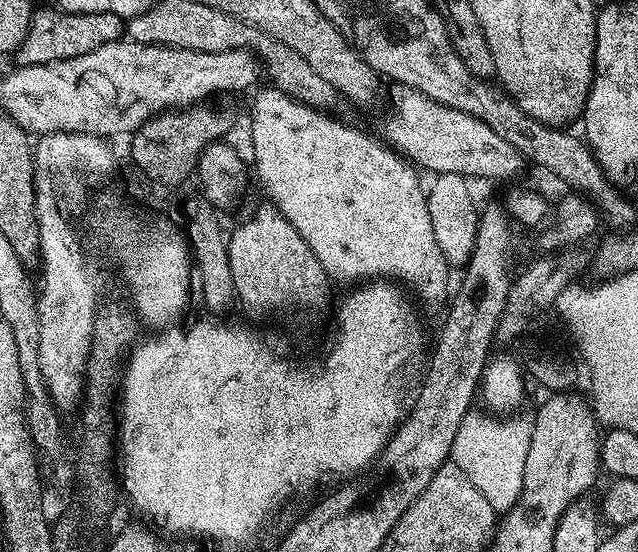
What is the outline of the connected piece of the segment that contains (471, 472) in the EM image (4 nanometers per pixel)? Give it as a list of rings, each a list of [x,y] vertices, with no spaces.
[[[471,413],[464,417],[464,421],[460,421],[460,429],[456,429],[456,441],[452,441],[449,462],[457,465],[464,477],[468,477],[468,481],[472,481],[472,485],[484,493],[484,501],[488,501],[496,513],[505,513],[514,506],[522,491],[531,420],[514,419],[511,423],[501,423],[498,420],[501,418],[485,414]]]

